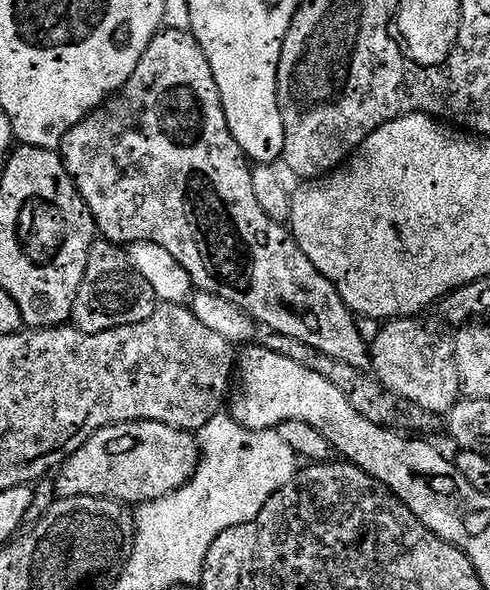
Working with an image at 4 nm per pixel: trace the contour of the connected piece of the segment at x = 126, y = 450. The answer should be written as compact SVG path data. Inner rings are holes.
M115 423L113 427L103 427L96 435L90 436L82 449L75 451L59 468L56 479L59 494L65 499L75 495L89 495L99 499L115 499L125 505L153 503L156 499L174 493L192 480L192 475L200 466L200 445L191 431L180 431L161 423Z

